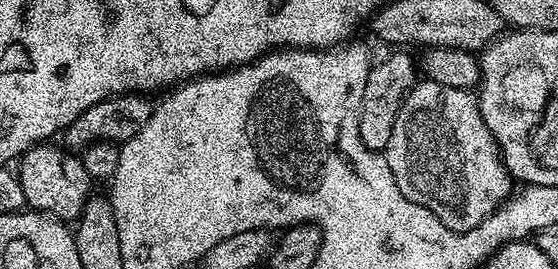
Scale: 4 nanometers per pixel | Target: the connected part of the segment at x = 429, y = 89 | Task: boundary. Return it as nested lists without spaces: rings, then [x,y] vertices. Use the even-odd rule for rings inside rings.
[[[429,81],[415,83],[413,89],[406,94],[402,107],[398,110],[398,116],[392,125],[392,137],[388,137],[388,145],[384,154],[388,161],[388,169],[392,169],[392,177],[396,177],[396,185],[400,185],[400,193],[404,193],[404,197],[408,197],[408,201],[416,201],[416,205],[424,205],[424,209],[428,209],[444,226],[453,231],[476,229],[497,207],[501,207],[512,194],[512,188],[510,188],[512,180],[509,173],[506,172],[506,166],[502,163],[501,155],[498,153],[498,143],[492,137],[488,125],[484,125],[484,117],[478,108],[477,98],[470,91],[452,89],[448,85],[440,85]]]

